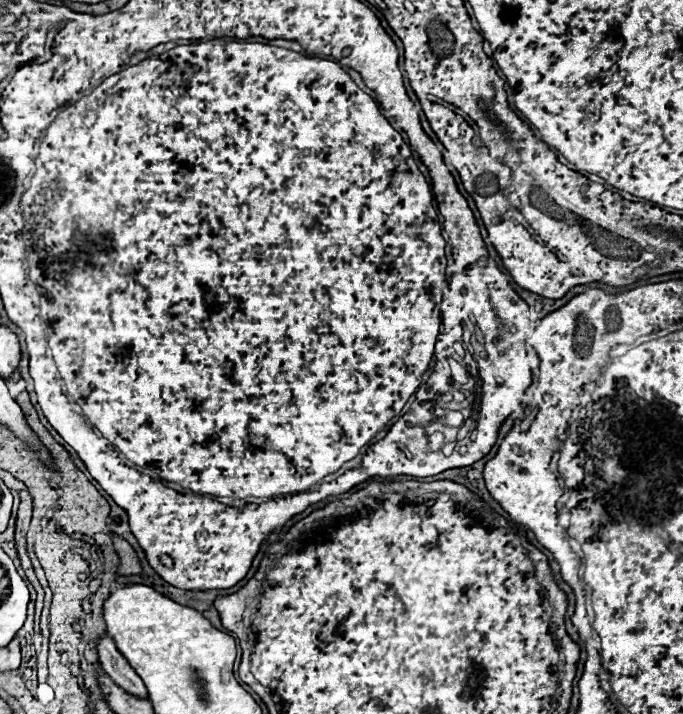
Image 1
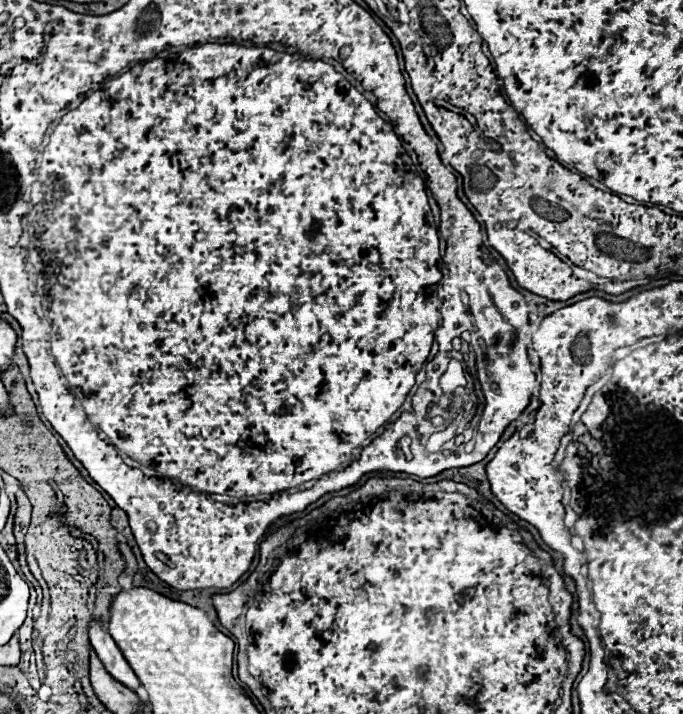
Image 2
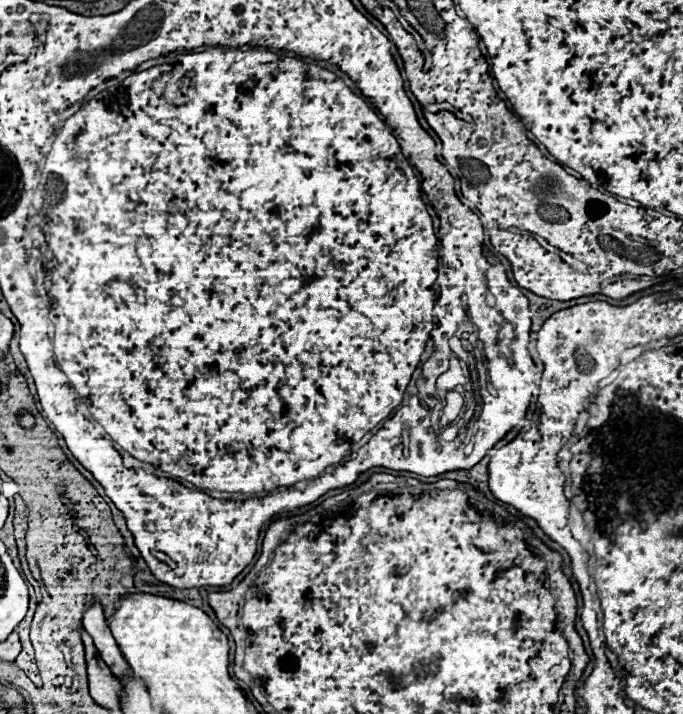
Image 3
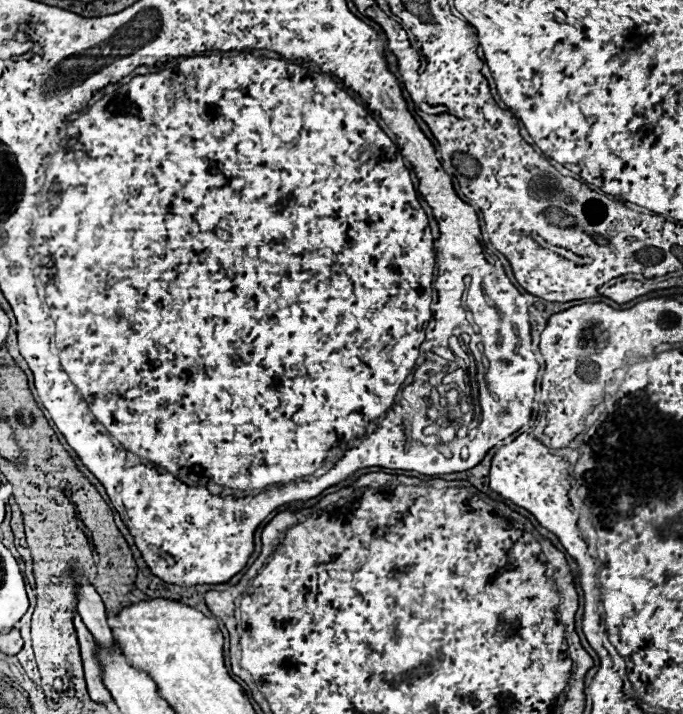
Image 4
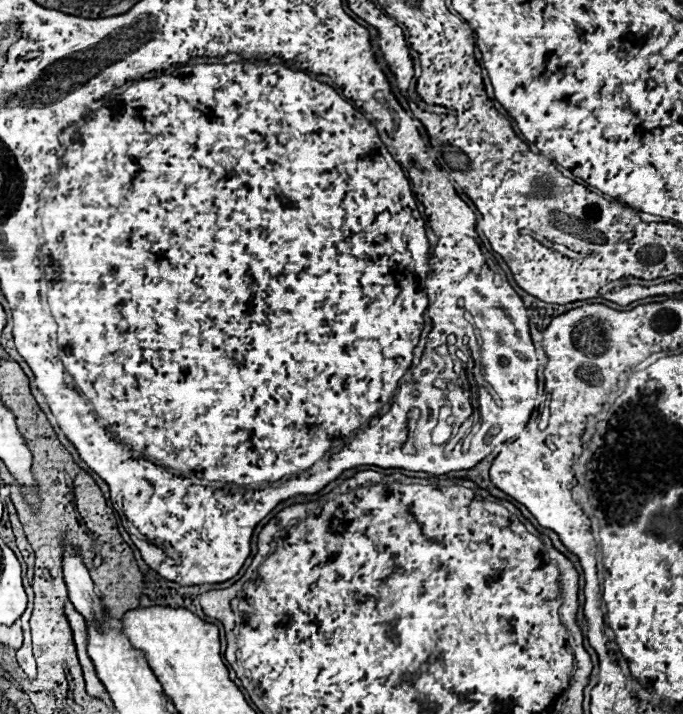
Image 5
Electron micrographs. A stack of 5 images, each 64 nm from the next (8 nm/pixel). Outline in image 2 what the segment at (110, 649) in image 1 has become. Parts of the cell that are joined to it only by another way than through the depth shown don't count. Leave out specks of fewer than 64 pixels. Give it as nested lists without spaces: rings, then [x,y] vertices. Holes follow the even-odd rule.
[[[92,624],[90,626],[90,642],[92,648],[96,650],[98,658],[102,660],[104,668],[108,670],[108,674],[112,678],[116,678],[118,682],[122,682],[126,688],[138,692],[138,688],[142,686],[140,680],[136,678],[134,670],[128,666],[128,662],[122,658],[116,642],[112,640],[112,636],[106,632],[106,628],[102,628],[100,624]]]

